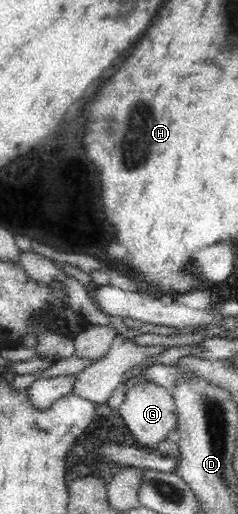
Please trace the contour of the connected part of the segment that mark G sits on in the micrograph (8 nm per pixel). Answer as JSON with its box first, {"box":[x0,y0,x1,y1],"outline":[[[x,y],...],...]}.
{"box":[119,382,177,450],"outline":[[[150,382],[136,384],[126,395],[119,413],[128,431],[146,450],[155,450],[156,446],[170,434],[177,431],[177,411],[172,392]]]}

